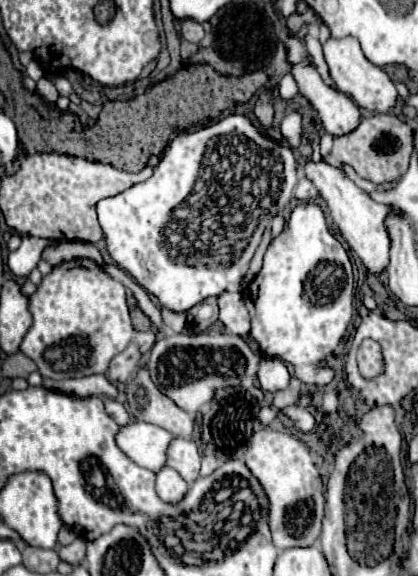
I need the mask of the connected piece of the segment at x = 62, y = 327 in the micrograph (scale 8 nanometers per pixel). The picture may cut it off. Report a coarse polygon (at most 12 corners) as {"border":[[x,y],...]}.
{"border":[[92,260],[54,266],[20,344],[44,378],[106,374],[136,330]]}

